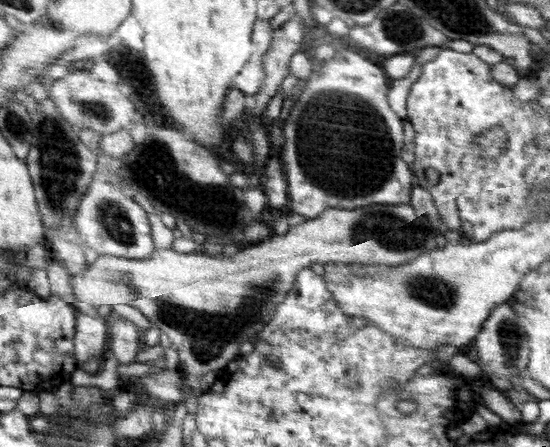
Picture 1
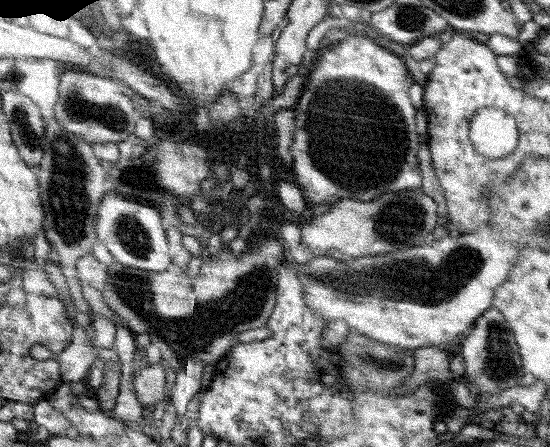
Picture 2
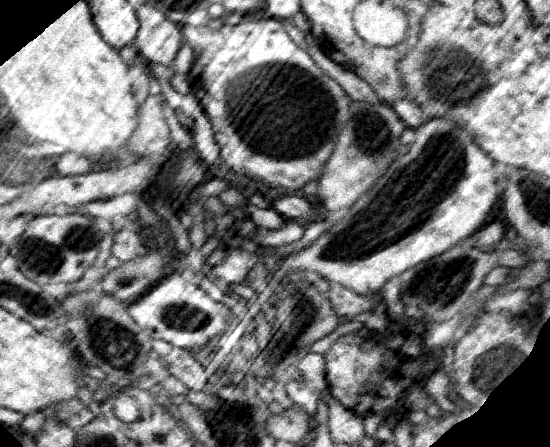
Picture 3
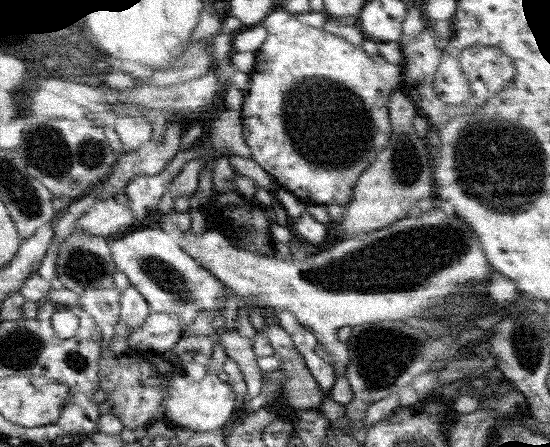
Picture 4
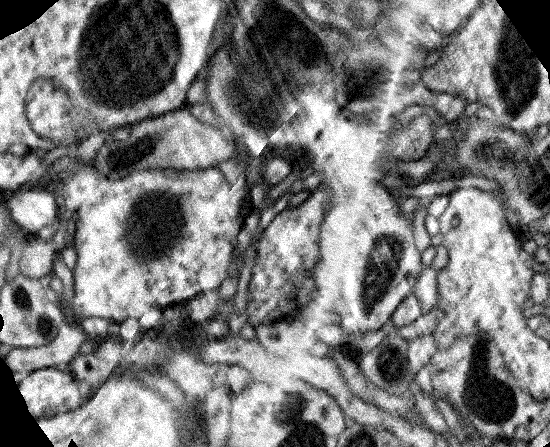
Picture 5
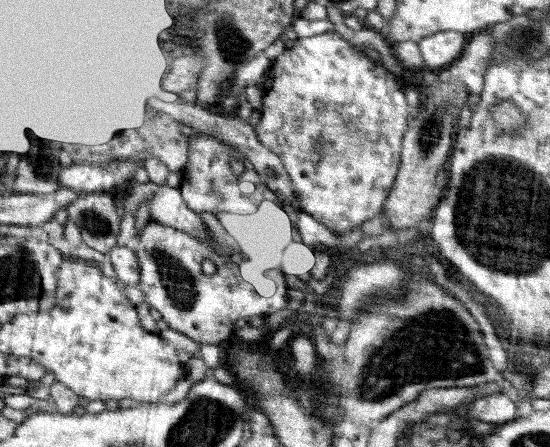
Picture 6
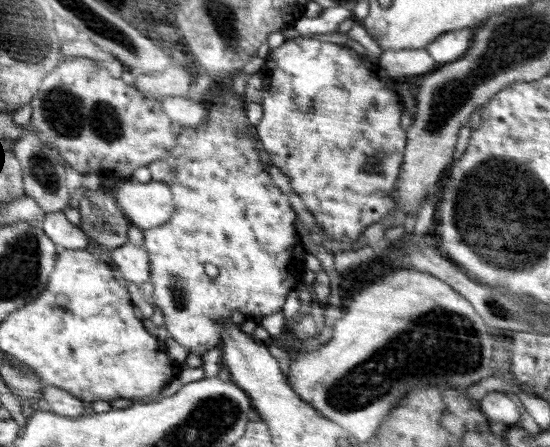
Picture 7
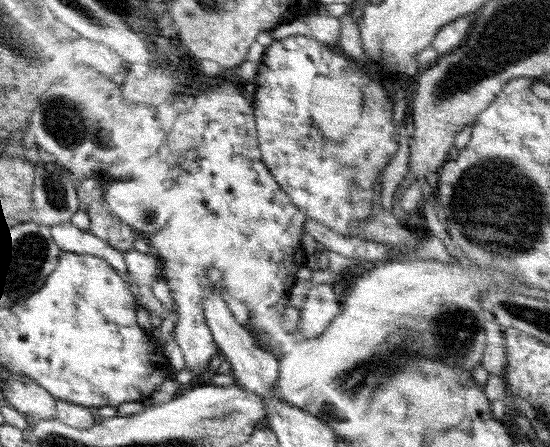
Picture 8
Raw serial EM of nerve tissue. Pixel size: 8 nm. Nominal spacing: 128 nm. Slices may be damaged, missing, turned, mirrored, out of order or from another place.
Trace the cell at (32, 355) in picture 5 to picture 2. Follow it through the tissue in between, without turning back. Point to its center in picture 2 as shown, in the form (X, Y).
(308, 7)

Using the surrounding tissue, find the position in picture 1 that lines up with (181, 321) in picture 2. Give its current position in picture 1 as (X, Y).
(194, 311)

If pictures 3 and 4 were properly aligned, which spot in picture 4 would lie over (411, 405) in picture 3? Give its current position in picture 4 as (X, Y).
(319, 446)

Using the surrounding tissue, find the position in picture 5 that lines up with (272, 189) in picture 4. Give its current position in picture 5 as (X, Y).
(249, 236)

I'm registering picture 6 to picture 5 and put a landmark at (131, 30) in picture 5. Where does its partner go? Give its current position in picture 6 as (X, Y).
(522, 233)

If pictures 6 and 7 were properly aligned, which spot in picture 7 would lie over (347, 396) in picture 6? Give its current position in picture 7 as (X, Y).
(347, 396)

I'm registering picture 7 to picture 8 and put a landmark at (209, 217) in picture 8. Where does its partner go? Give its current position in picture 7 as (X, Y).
(214, 220)

